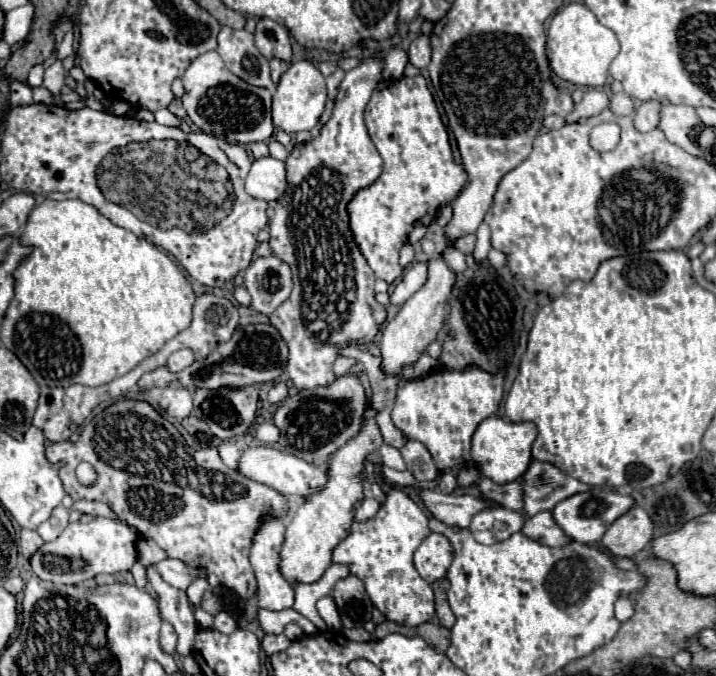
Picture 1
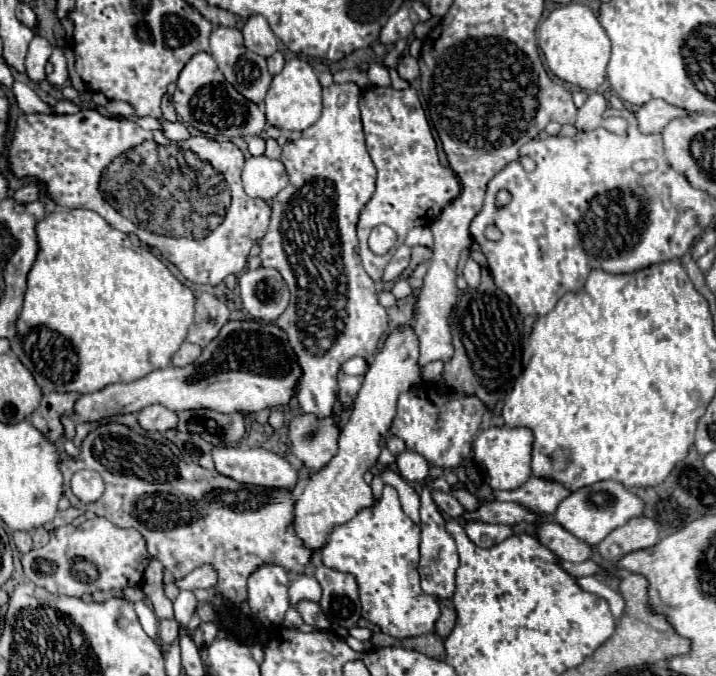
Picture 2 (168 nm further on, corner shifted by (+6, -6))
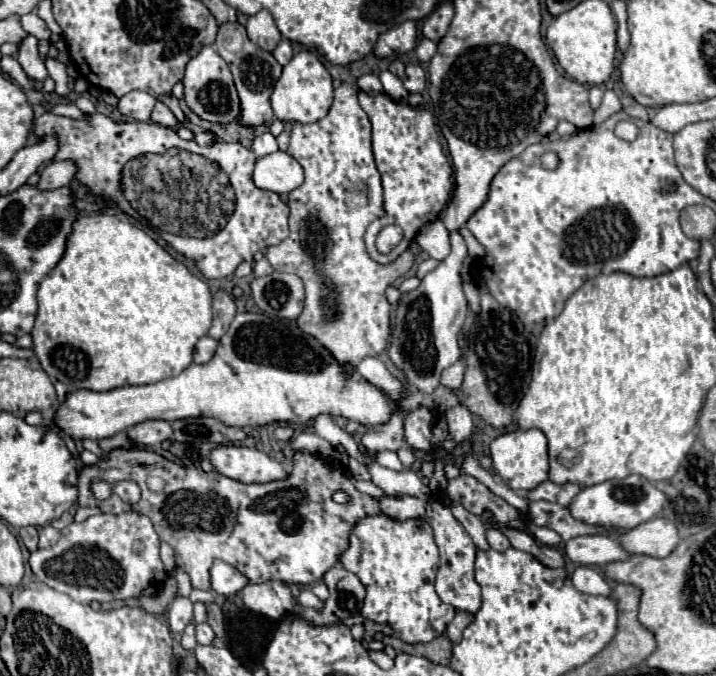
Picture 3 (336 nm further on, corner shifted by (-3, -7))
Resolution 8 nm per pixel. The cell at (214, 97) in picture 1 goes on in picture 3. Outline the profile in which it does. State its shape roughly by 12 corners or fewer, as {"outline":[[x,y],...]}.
{"outline":[[212,45],[190,59],[184,101],[200,119],[240,121],[226,61]]}

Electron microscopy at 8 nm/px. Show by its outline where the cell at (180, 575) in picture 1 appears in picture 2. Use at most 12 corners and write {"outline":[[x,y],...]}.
{"outline":[[211,564],[175,580],[181,590],[211,590],[217,570]]}

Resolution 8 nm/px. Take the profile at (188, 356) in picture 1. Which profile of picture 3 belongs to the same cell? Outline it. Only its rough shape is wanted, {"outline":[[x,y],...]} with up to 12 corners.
{"outline":[[202,337],[194,347],[194,363],[206,363],[216,353],[218,341]]}

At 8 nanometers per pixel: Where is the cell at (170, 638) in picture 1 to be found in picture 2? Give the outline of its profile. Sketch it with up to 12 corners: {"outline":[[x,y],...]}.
{"outline":[[175,618],[159,622],[159,638],[165,646],[179,636]]}

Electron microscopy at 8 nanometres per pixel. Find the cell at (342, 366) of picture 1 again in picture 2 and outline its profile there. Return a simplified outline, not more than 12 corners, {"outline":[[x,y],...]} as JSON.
{"outline":[[351,358],[341,366],[341,372],[363,376],[367,362],[363,358]]}

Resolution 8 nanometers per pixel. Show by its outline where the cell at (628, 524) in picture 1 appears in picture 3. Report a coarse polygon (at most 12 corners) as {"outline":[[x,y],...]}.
{"outline":[[656,517],[616,541],[630,555],[666,557],[680,537]]}

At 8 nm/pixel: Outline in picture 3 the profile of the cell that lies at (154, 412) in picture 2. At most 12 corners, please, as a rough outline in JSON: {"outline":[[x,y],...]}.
{"outline":[[160,419],[142,421],[128,429],[138,445],[156,445],[174,435]]}

